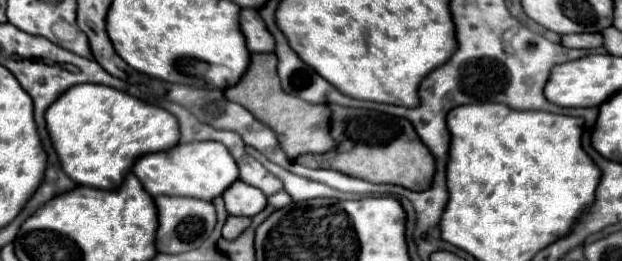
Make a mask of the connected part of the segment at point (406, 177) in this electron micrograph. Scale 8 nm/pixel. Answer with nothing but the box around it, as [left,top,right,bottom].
[294,105,434,191]

